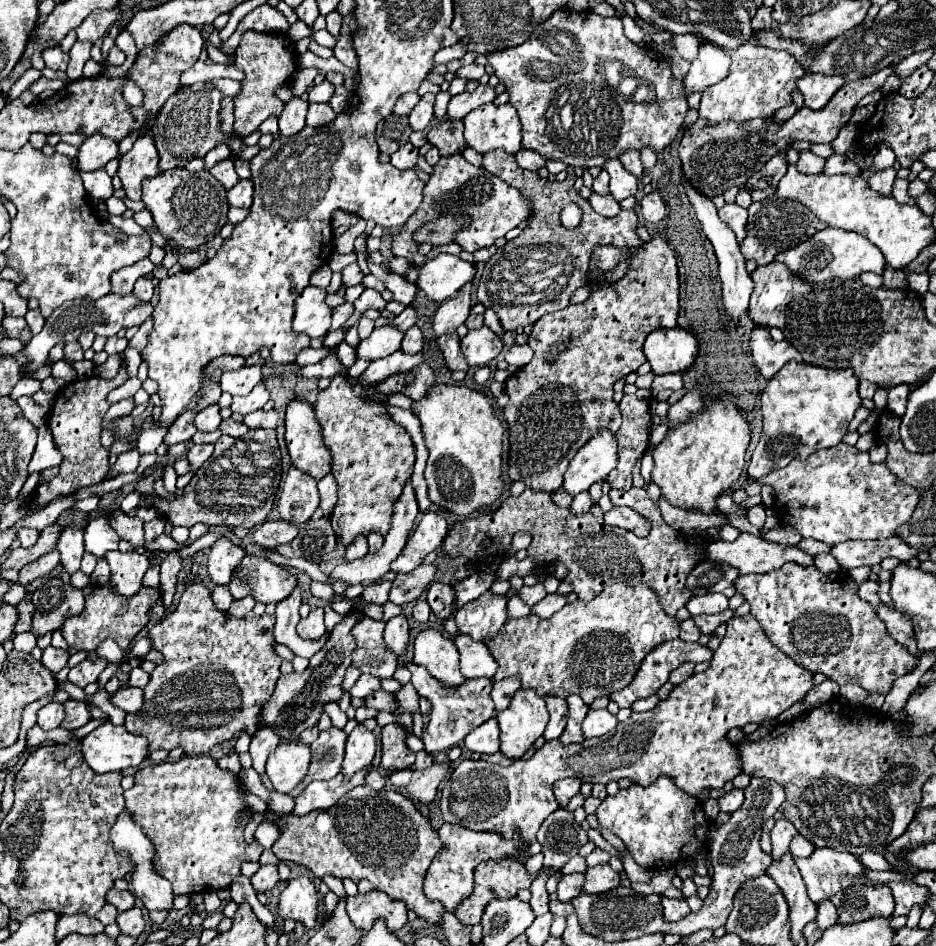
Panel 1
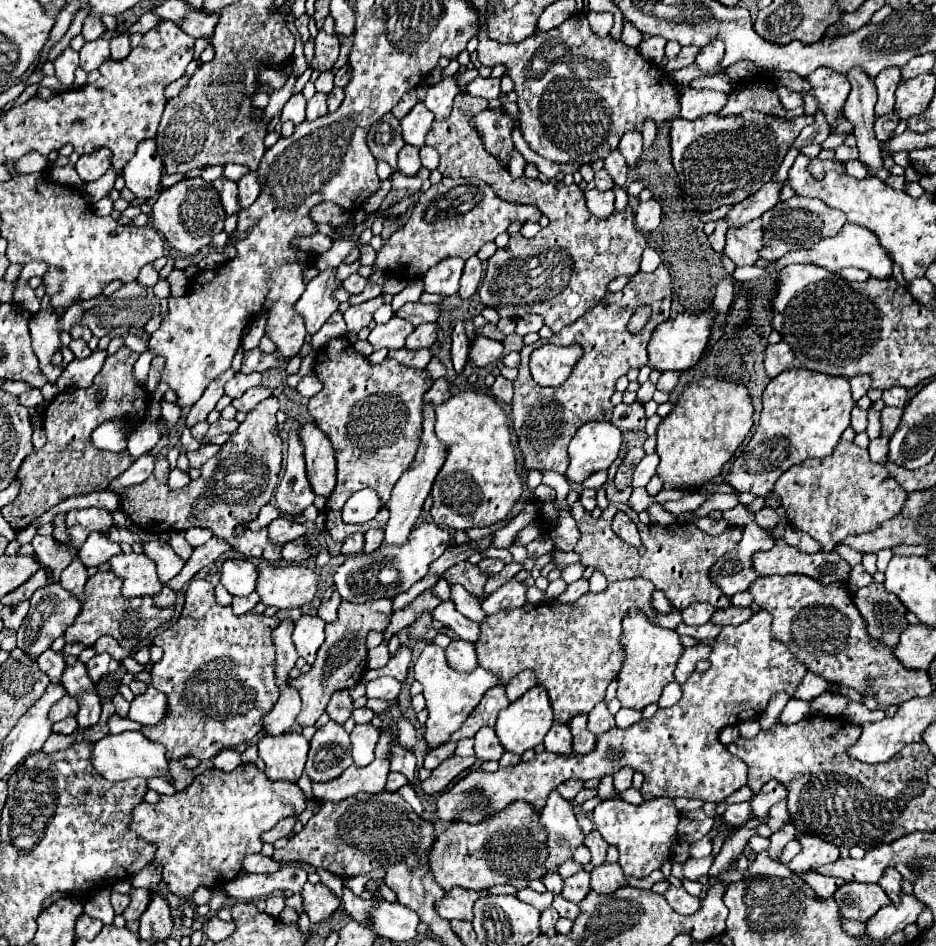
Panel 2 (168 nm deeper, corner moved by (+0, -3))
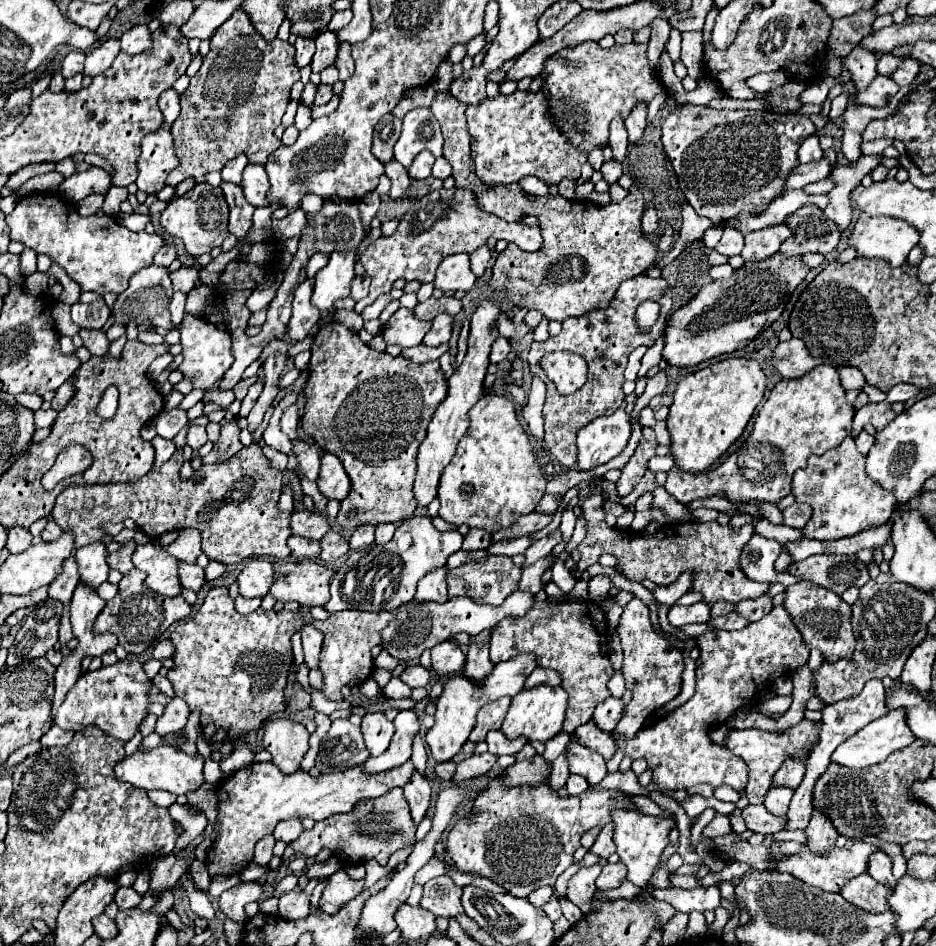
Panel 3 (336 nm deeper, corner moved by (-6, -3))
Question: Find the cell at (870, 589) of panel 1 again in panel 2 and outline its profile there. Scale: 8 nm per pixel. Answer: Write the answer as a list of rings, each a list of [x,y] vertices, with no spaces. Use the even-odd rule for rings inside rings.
[[[882,583],[862,587],[854,595],[854,605],[862,613],[872,639],[884,641],[888,647],[896,647],[902,629],[906,629],[906,607],[888,593]]]

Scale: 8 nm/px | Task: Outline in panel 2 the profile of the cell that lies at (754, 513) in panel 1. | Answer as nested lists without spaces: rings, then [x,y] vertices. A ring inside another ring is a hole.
[[[762,507],[760,511],[756,511],[756,523],[762,527],[762,529],[772,529],[776,523],[778,523],[778,515],[774,509],[770,507]]]

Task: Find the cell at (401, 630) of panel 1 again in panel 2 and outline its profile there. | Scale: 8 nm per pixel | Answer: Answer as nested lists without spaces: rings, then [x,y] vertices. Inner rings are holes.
[[[400,645],[398,651],[390,657],[390,661],[388,661],[386,667],[382,667],[382,669],[372,669],[372,671],[368,671],[362,679],[368,681],[368,679],[376,679],[376,677],[388,675],[388,677],[394,677],[394,679],[398,679],[398,681],[404,681],[410,663],[412,663],[412,649],[406,647],[406,645]]]

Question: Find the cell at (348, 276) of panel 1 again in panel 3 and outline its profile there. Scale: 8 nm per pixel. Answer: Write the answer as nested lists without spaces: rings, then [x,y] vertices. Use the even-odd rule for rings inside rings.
[[[364,273],[364,275],[356,275],[354,281],[352,281],[350,297],[352,297],[354,301],[364,299],[364,297],[368,295],[368,287],[370,287],[370,279],[368,279],[368,275],[366,275],[366,273]]]

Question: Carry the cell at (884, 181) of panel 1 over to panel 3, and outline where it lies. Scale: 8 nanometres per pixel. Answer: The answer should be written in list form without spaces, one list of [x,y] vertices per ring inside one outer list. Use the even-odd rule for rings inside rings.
[[[856,45],[850,55],[846,57],[846,65],[848,71],[852,75],[852,81],[856,85],[856,89],[864,89],[872,83],[872,79],[878,75],[876,73],[876,55],[872,55],[870,51],[864,51],[864,47]]]

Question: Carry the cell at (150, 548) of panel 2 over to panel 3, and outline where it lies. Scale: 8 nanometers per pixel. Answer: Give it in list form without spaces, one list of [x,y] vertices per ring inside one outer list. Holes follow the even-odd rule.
[[[180,563],[180,581],[182,581],[182,587],[186,589],[192,589],[192,591],[200,591],[202,585],[206,583],[204,579],[204,569],[198,567],[198,565],[188,565],[188,563]]]

